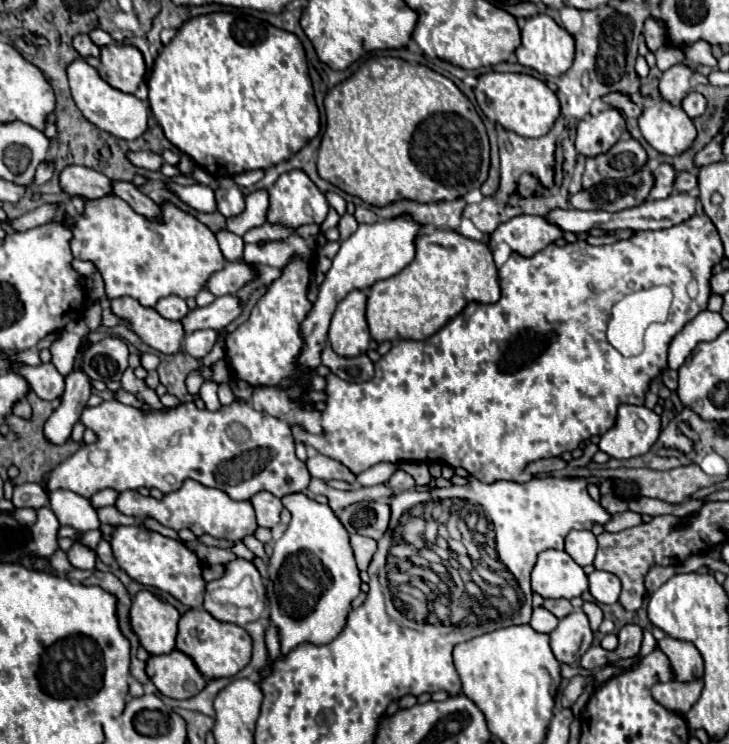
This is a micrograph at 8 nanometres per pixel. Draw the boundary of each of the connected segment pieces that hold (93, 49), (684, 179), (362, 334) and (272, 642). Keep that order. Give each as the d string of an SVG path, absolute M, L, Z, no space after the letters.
M76 35L74 37L74 49L80 53L82 59L100 55L100 47L96 47L88 35Z
M682 171L682 173L676 175L676 179L674 179L674 189L676 189L678 193L696 189L696 175L692 175L692 173L684 173L684 171Z
M352 291L334 311L328 341L340 357L356 357L368 351L370 331L366 323L366 291Z
M268 629L268 633L266 633L266 645L268 645L268 653L270 653L270 661L272 659L276 659L276 657L280 657L280 641L278 641L278 637L276 637L276 629Z

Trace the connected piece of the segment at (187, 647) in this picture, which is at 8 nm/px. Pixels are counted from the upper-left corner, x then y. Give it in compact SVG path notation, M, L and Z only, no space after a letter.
M188 609L178 623L176 649L186 653L206 679L218 679L232 677L250 663L252 639L242 627L232 623L220 623L204 609Z

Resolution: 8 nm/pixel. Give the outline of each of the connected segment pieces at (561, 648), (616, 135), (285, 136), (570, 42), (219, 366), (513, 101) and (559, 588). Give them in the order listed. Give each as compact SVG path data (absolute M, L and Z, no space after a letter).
M574 611L568 617L560 619L558 627L550 633L550 645L560 663L572 665L592 645L592 629L584 611Z
M614 107L600 111L596 117L588 115L578 123L576 149L584 157L596 157L606 153L626 131L626 121L622 113Z
M220 11L186 21L156 57L148 79L148 91L150 109L162 125L168 141L214 177L234 177L242 171L268 169L298 153L320 131L320 115L302 43L298 43L294 33L278 29L252 15Z
M548 15L528 17L526 25L522 27L522 45L516 49L516 57L518 57L518 63L524 67L532 67L542 75L558 77L574 61L574 37Z
M225 359L219 360L212 367L213 371L213 380L218 383L227 383L229 380L229 371Z
M490 71L478 77L478 85L474 93L480 109L492 123L498 123L504 129L514 131L522 137L546 135L552 129L556 117L560 115L560 103L556 93L544 81L530 75Z
M542 551L532 569L532 591L544 599L574 599L588 589L588 577L566 551Z

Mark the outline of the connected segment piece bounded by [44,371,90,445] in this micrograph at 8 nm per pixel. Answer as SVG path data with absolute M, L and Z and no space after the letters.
M74 371L66 377L66 387L60 405L44 423L44 437L52 445L64 445L70 439L72 427L80 421L82 409L90 397L90 381L84 371Z

